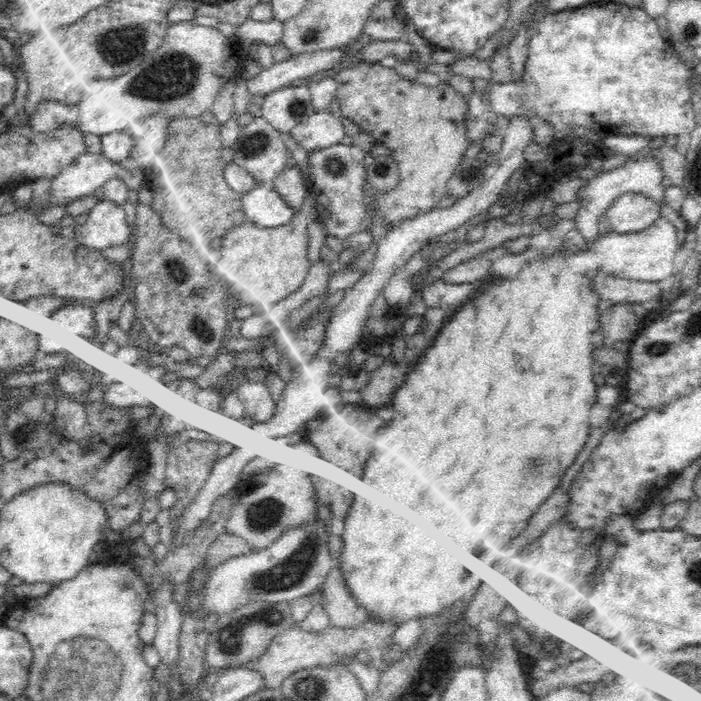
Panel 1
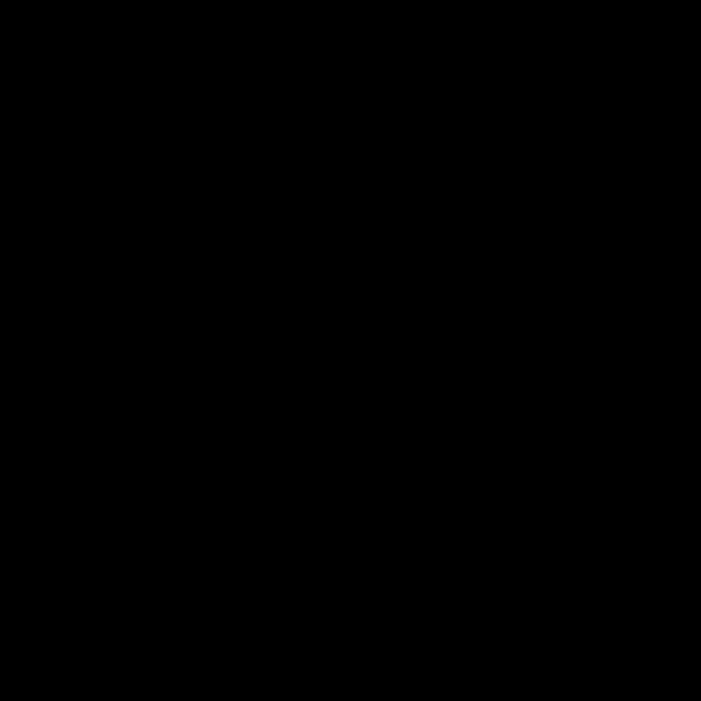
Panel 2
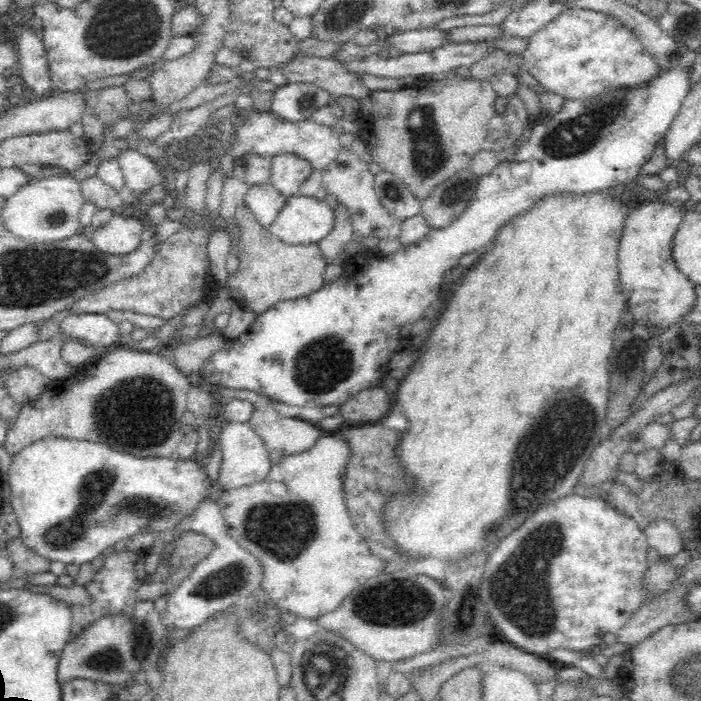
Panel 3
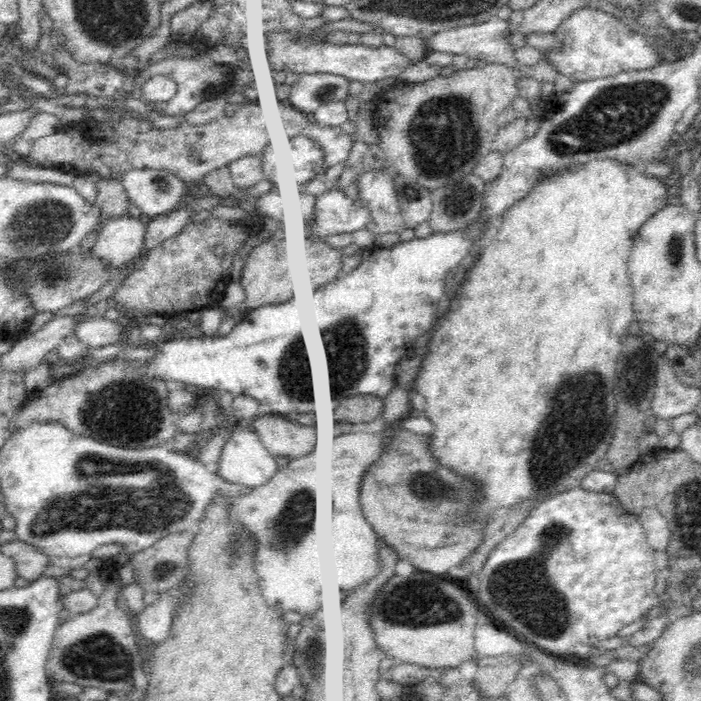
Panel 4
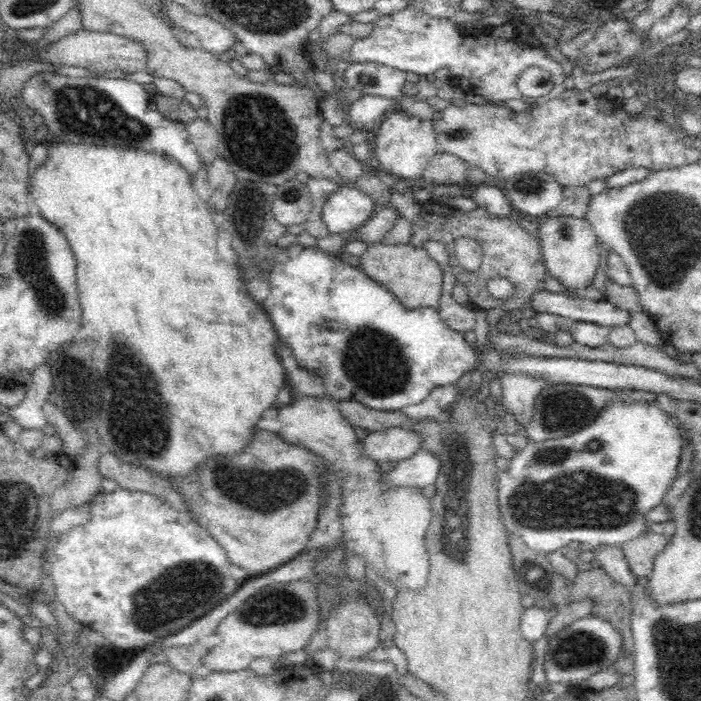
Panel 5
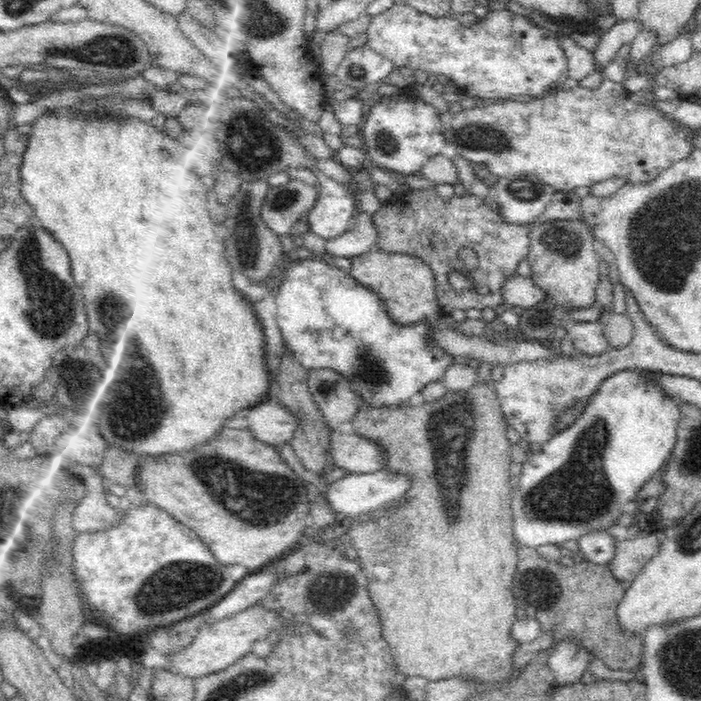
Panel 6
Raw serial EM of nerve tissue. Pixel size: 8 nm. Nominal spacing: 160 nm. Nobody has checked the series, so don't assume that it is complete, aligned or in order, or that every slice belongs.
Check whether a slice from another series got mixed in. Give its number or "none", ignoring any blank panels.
none

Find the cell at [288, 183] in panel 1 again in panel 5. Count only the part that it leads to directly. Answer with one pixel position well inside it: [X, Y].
[404, 145]

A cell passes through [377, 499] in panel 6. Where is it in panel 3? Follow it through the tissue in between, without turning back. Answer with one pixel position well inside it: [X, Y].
[245, 460]

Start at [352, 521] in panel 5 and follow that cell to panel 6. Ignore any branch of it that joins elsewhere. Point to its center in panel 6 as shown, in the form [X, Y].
[268, 422]

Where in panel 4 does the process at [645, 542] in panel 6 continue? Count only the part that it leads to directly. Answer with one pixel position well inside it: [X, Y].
[30, 563]

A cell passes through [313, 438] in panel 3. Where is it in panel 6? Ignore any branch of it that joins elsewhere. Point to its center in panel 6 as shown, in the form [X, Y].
[353, 454]

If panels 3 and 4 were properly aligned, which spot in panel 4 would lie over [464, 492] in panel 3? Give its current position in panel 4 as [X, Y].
[472, 491]

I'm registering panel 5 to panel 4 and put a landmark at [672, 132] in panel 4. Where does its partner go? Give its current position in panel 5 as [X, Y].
[39, 133]

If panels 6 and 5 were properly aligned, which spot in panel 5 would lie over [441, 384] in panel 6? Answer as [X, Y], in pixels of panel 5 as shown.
[442, 381]

